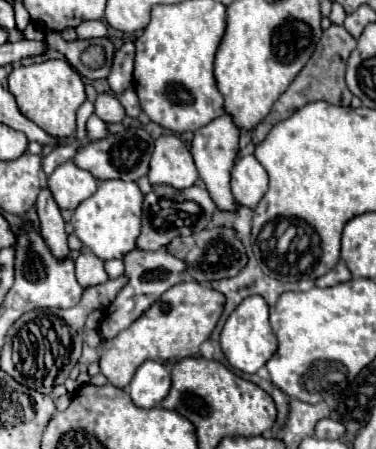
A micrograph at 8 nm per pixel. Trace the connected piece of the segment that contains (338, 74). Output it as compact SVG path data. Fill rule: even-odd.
M332 24L328 30L324 30L318 46L316 46L316 52L312 54L312 58L308 60L308 64L300 70L300 74L292 80L292 84L288 86L288 90L276 100L276 104L272 106L270 114L256 126L256 140L264 140L266 134L270 132L270 128L286 118L290 118L298 108L306 106L308 102L316 102L316 100L324 100L324 102L330 102L334 106L350 106L350 100L352 100L352 94L344 82L344 70L346 70L346 60L350 56L350 52L356 48L356 40L346 34L346 28L344 26L336 26Z

